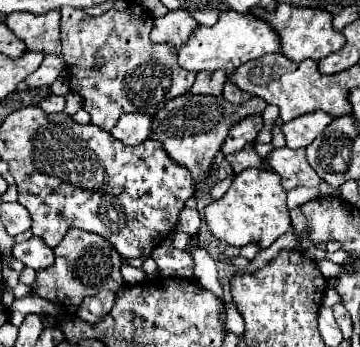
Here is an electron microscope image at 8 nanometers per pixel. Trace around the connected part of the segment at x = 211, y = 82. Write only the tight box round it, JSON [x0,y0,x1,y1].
[190,70,228,96]

